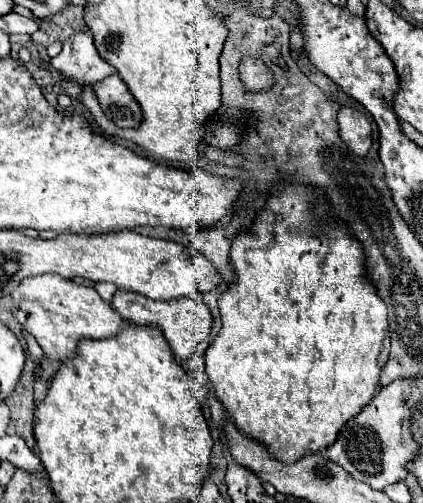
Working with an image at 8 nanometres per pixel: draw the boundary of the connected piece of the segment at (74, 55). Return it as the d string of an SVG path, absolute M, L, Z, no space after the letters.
M83 27L63 43L63 51L55 59L51 59L51 65L79 85L97 83L111 73L117 73L113 65L101 59L93 45L91 33Z

